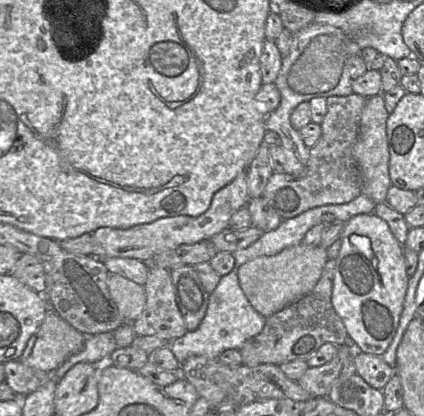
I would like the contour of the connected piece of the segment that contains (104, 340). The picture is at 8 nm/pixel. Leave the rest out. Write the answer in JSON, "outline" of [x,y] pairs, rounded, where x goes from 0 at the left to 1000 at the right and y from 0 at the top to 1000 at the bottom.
{"outline":[[[245,798],[205,808],[196,839],[165,856],[137,887],[132,887],[127,892],[127,909],[137,913],[186,870],[238,877],[252,870],[252,861],[276,837],[267,798]]]}

